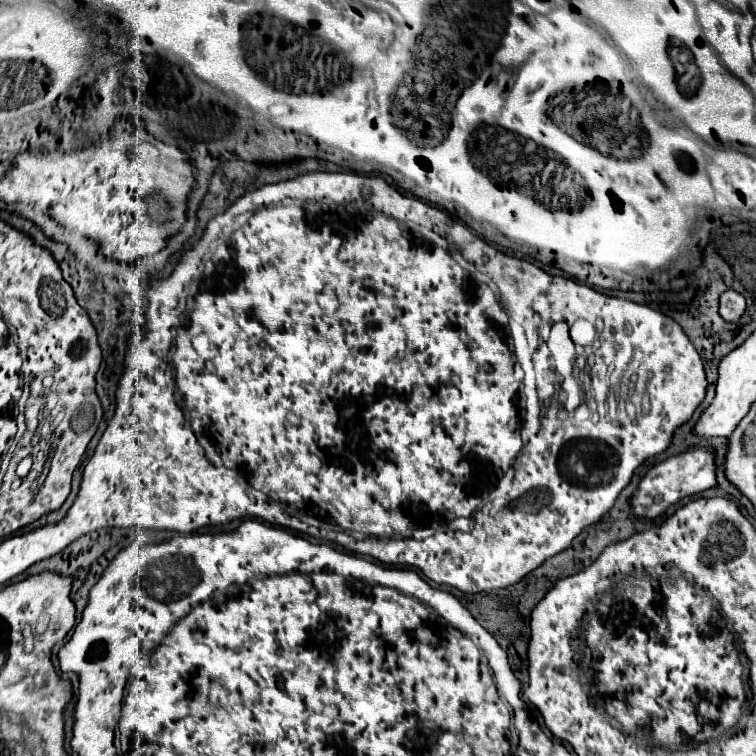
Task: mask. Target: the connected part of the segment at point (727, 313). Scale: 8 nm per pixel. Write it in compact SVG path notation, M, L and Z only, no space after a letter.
M729 290L720 296L719 315L725 321L739 321L743 313L745 313L745 299L740 293Z

